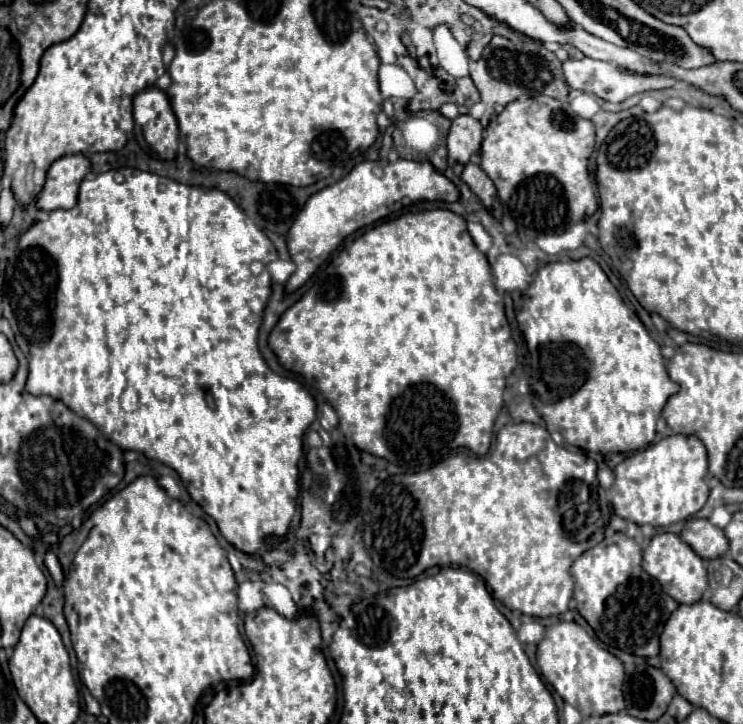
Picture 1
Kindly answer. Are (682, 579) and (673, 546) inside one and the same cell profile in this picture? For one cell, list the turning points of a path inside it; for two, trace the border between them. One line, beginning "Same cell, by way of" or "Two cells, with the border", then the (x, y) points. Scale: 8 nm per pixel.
Same cell, by way of (675, 566), (670, 551)

